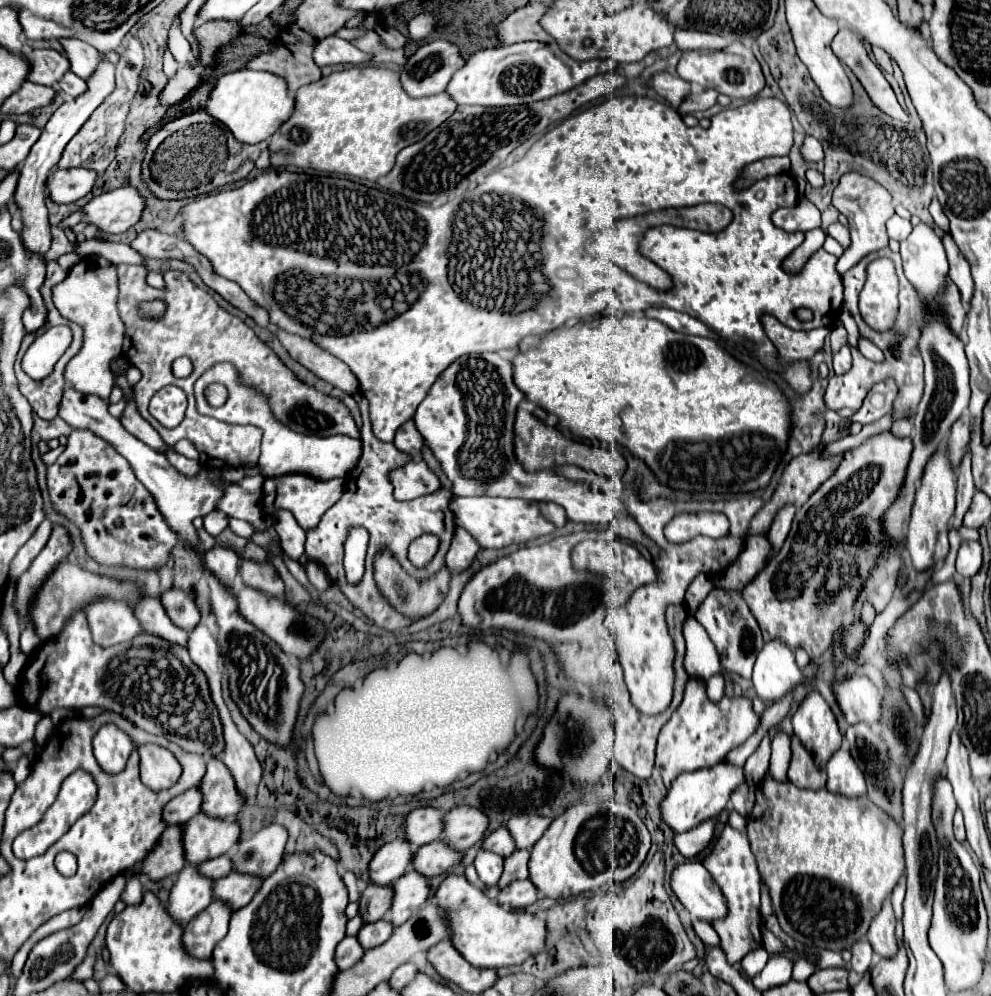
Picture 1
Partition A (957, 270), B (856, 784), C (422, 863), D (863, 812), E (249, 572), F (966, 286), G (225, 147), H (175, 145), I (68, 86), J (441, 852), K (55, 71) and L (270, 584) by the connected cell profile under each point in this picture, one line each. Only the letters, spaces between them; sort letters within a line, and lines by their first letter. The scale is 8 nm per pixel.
A F
B
C J
D
E L
G H
I
K

